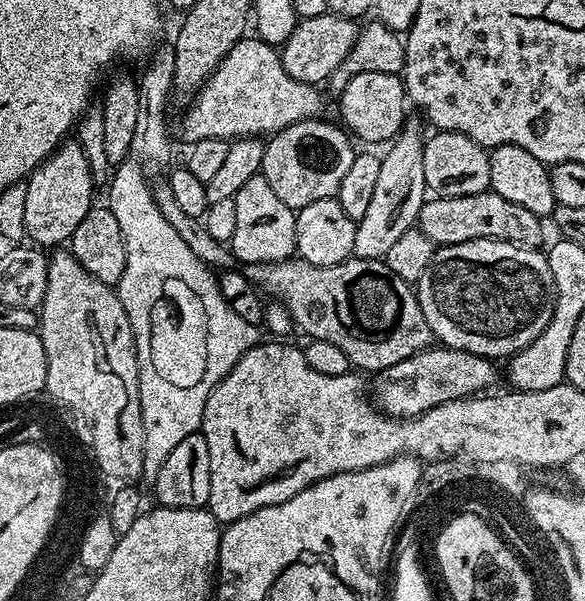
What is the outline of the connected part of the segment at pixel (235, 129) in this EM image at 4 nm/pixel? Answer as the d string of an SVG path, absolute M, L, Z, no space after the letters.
M245 35L238 44L222 59L222 63L210 75L210 79L195 94L192 106L184 117L180 129L184 132L185 142L202 139L222 139L231 142L238 137L259 137L271 135L290 127L299 121L310 121L321 116L324 101L320 98L321 90L314 85L307 85L294 79L280 61L280 54L273 46L260 40L255 35Z

